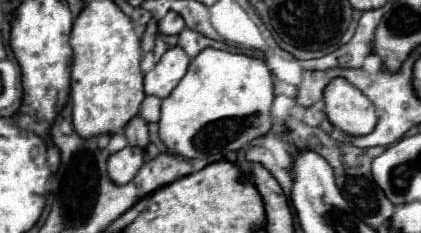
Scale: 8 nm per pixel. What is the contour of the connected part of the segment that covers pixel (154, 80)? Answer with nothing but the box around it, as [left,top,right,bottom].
[144,47,190,99]

